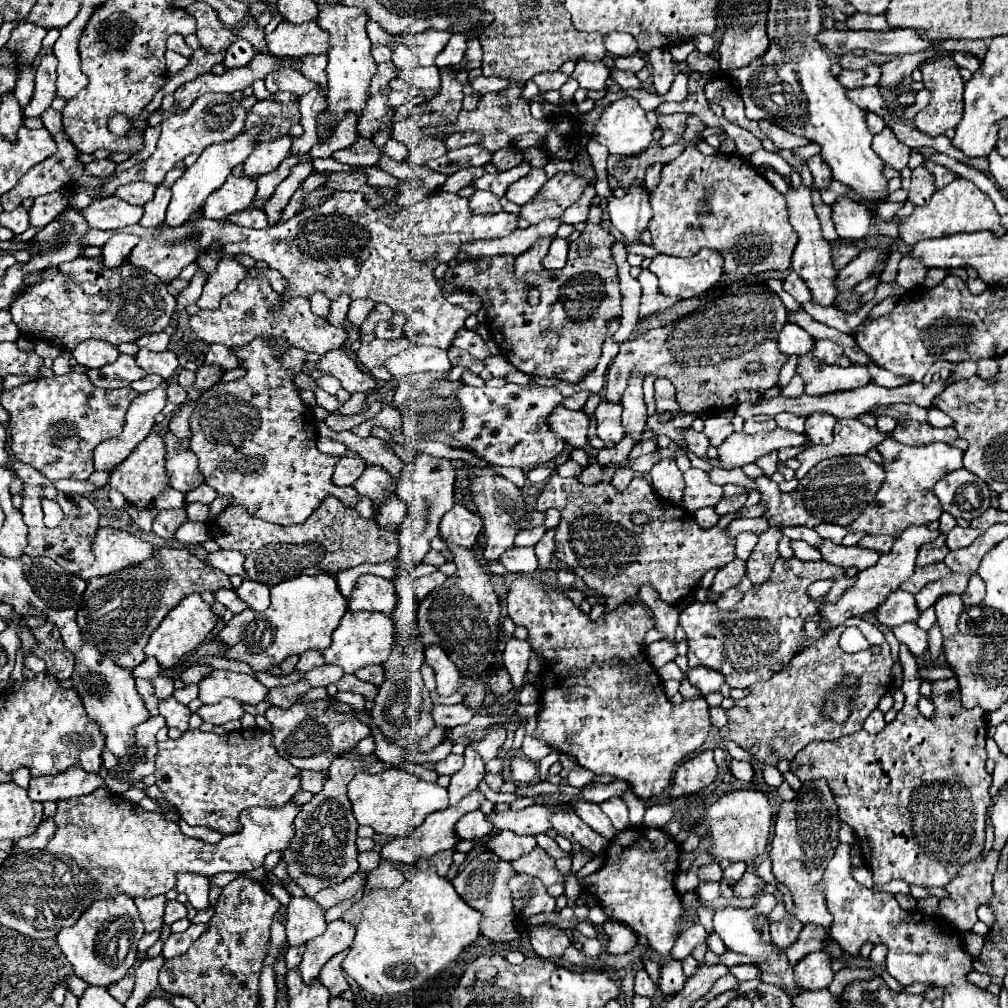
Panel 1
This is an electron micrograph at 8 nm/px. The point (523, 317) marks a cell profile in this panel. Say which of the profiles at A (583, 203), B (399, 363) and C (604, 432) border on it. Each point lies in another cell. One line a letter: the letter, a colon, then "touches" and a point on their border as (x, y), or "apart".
A: touches (587, 213)
B: apart
C: apart

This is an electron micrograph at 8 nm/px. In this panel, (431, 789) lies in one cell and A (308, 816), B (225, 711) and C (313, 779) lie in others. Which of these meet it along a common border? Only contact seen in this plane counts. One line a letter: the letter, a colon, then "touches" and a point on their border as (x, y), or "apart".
A: touches (349, 797)
B: apart
C: apart

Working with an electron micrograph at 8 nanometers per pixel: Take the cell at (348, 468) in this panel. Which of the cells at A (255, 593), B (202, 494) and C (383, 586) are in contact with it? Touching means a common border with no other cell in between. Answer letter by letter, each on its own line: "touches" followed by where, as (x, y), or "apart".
A: apart
B: apart
C: apart

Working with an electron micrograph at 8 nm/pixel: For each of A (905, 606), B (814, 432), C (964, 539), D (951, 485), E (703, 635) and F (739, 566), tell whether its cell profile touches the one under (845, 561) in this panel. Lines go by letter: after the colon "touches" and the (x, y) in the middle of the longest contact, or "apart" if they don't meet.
A: apart
B: apart
C: apart
D: apart
E: touches (833, 563)
F: apart

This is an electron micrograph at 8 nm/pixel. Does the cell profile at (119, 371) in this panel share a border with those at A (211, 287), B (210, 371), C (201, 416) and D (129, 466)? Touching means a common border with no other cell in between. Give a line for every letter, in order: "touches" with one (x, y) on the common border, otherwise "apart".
A: apart
B: apart
C: apart
D: apart

